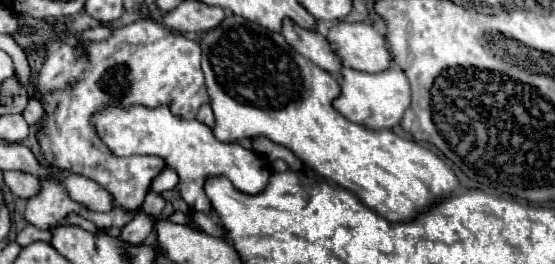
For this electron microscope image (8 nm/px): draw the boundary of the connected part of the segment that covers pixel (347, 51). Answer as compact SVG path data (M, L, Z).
M339 22L329 28L327 42L335 46L335 54L347 68L381 72L391 66L391 54L385 48L385 38L371 24Z

